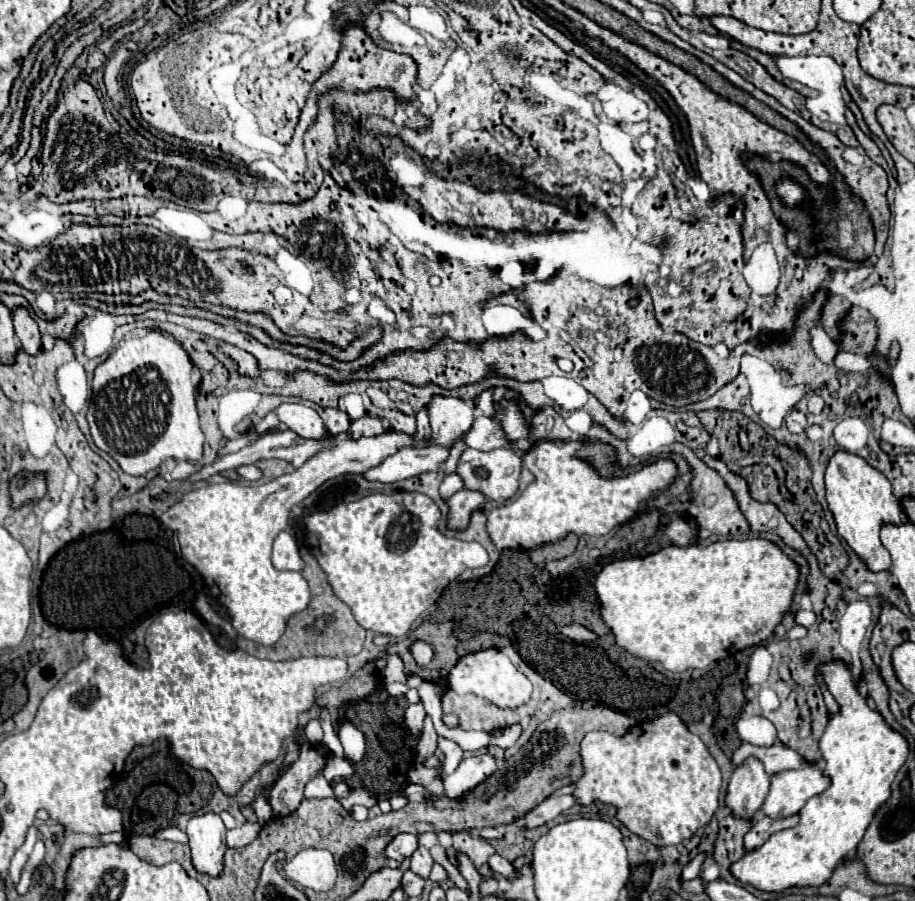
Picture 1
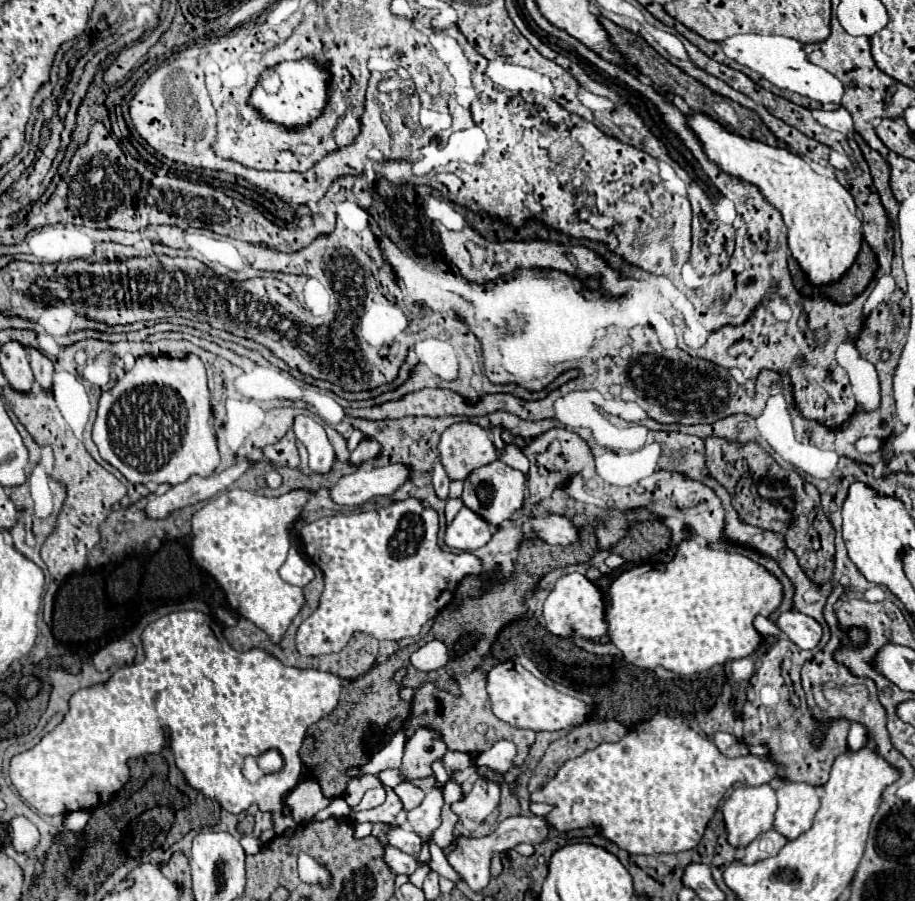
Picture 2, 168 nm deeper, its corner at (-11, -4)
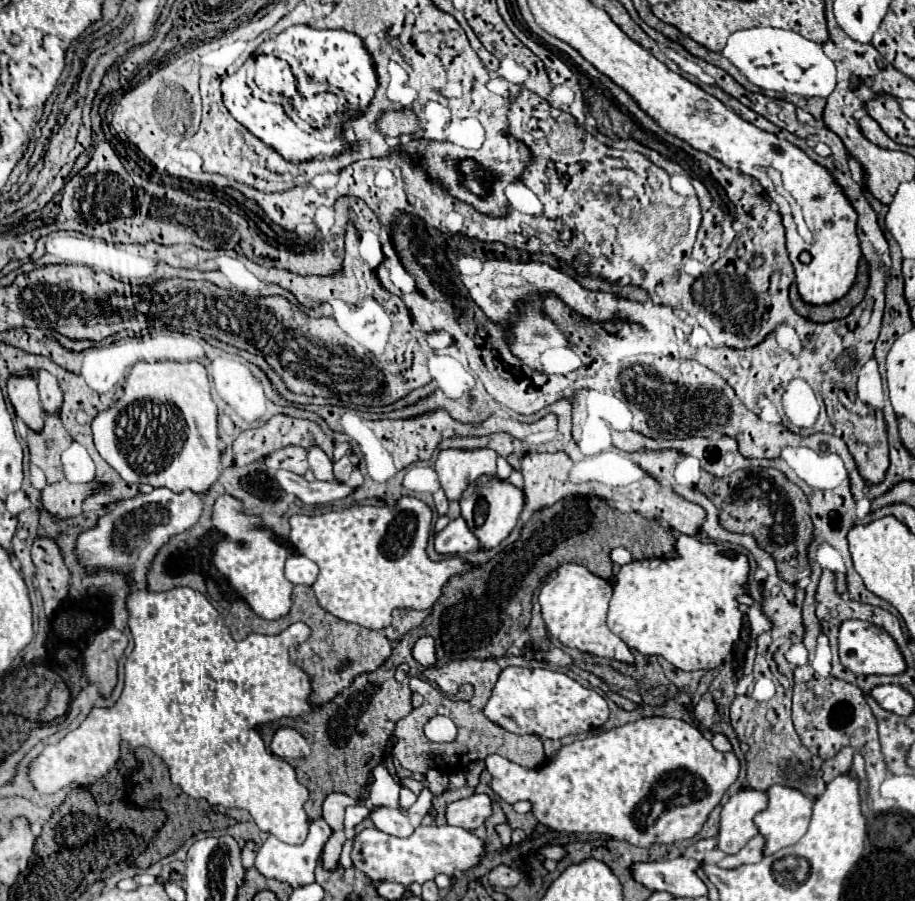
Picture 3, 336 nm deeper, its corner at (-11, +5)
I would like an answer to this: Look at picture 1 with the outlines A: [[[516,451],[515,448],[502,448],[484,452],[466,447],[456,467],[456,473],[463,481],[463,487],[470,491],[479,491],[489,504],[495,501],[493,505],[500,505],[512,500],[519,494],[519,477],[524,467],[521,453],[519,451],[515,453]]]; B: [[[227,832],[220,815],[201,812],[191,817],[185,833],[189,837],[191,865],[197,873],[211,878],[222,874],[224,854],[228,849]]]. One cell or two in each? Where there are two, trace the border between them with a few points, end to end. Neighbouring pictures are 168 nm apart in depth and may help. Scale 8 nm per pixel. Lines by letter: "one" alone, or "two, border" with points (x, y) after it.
A: one
B: one

